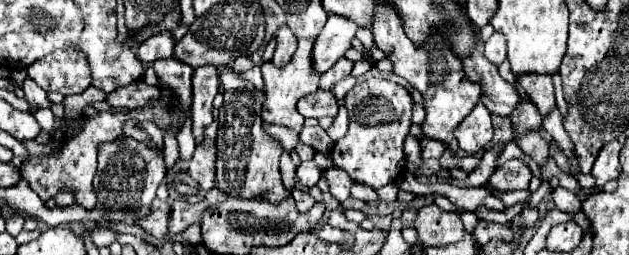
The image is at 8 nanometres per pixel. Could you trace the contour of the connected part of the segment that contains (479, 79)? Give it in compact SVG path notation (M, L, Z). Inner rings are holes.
M474 27L474 33L476 33L478 41L476 41L474 51L464 59L464 73L466 73L466 77L470 77L472 81L482 85L482 99L480 101L492 113L510 115L512 109L516 107L516 103L520 101L520 95L514 89L514 85L510 85L502 79L498 73L498 67L486 59L484 51L482 51L484 43L480 39L478 27Z

